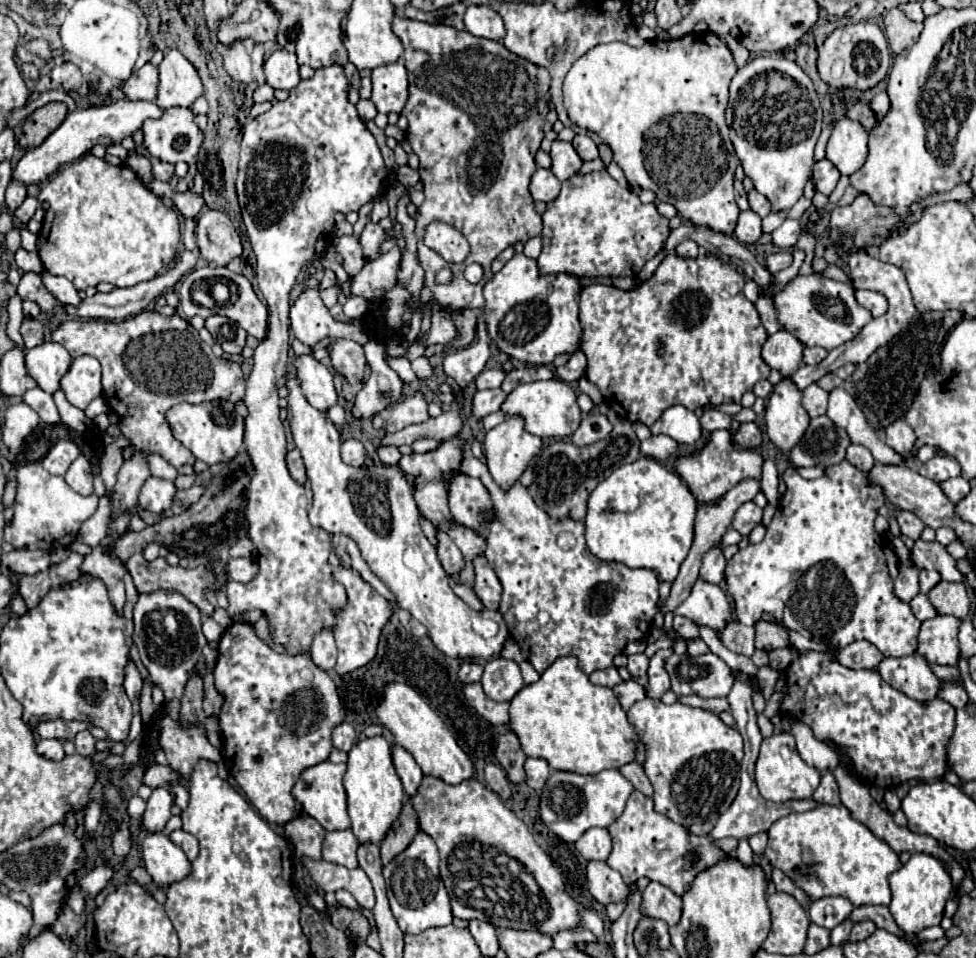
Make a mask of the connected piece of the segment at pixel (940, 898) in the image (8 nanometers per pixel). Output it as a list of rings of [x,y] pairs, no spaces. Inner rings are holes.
[[[913,853],[905,865],[901,865],[895,873],[889,875],[889,885],[893,891],[889,911],[901,931],[919,933],[925,927],[941,923],[945,903],[949,901],[953,889],[953,881],[949,877],[947,867],[939,859],[925,853]]]

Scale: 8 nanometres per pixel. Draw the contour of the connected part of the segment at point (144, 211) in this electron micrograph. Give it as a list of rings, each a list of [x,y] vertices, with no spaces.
[[[89,153],[59,169],[41,187],[39,197],[49,203],[37,241],[39,257],[47,271],[67,277],[75,289],[101,281],[115,287],[151,281],[177,257],[177,211],[163,205],[127,165],[113,167]]]

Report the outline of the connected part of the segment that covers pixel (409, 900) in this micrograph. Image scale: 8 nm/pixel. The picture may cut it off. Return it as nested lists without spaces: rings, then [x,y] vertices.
[[[419,829],[411,845],[397,855],[391,863],[383,867],[383,877],[387,883],[387,897],[393,917],[403,933],[423,933],[431,927],[445,927],[451,923],[451,905],[445,885],[439,877],[439,855],[437,845],[425,831]]]

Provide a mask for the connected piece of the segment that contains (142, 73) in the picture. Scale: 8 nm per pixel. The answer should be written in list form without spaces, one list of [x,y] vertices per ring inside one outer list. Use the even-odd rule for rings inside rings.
[[[145,63],[141,69],[137,69],[125,83],[123,93],[129,99],[143,99],[143,101],[155,101],[157,97],[157,85],[159,85],[159,71],[155,65]]]

